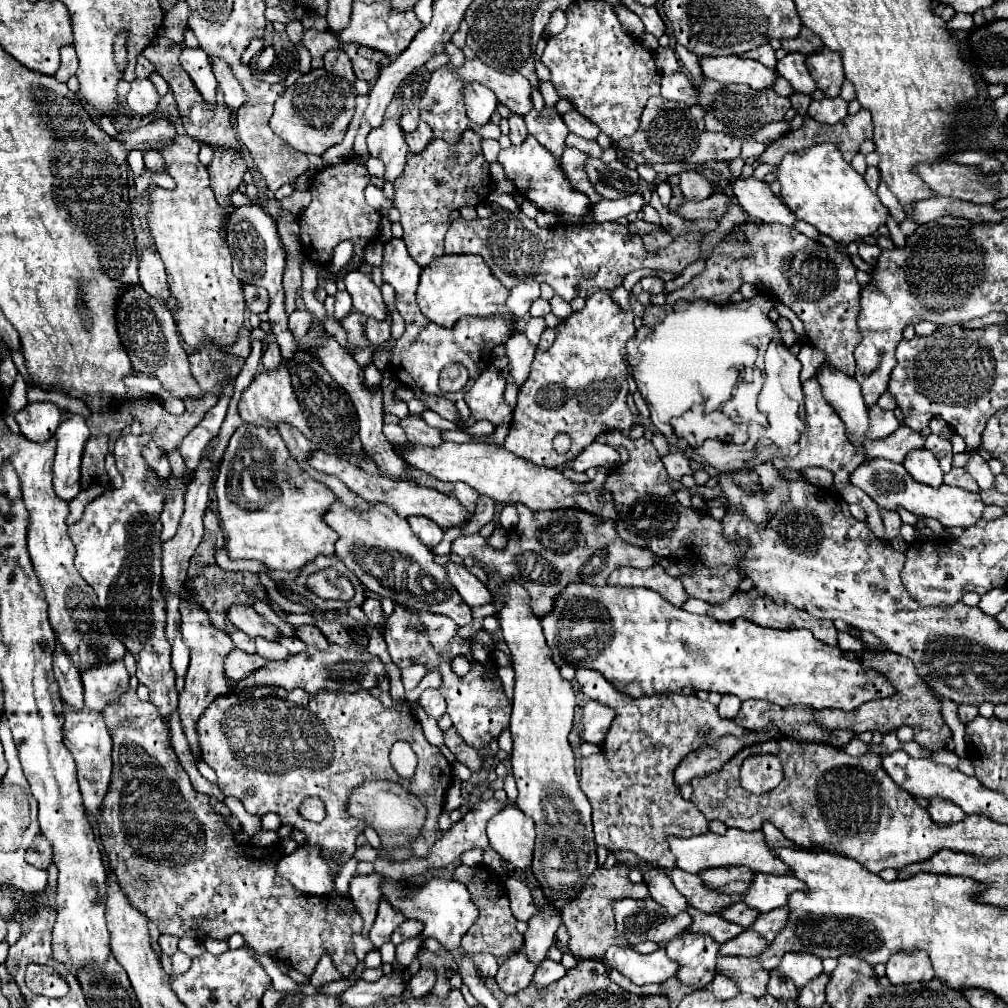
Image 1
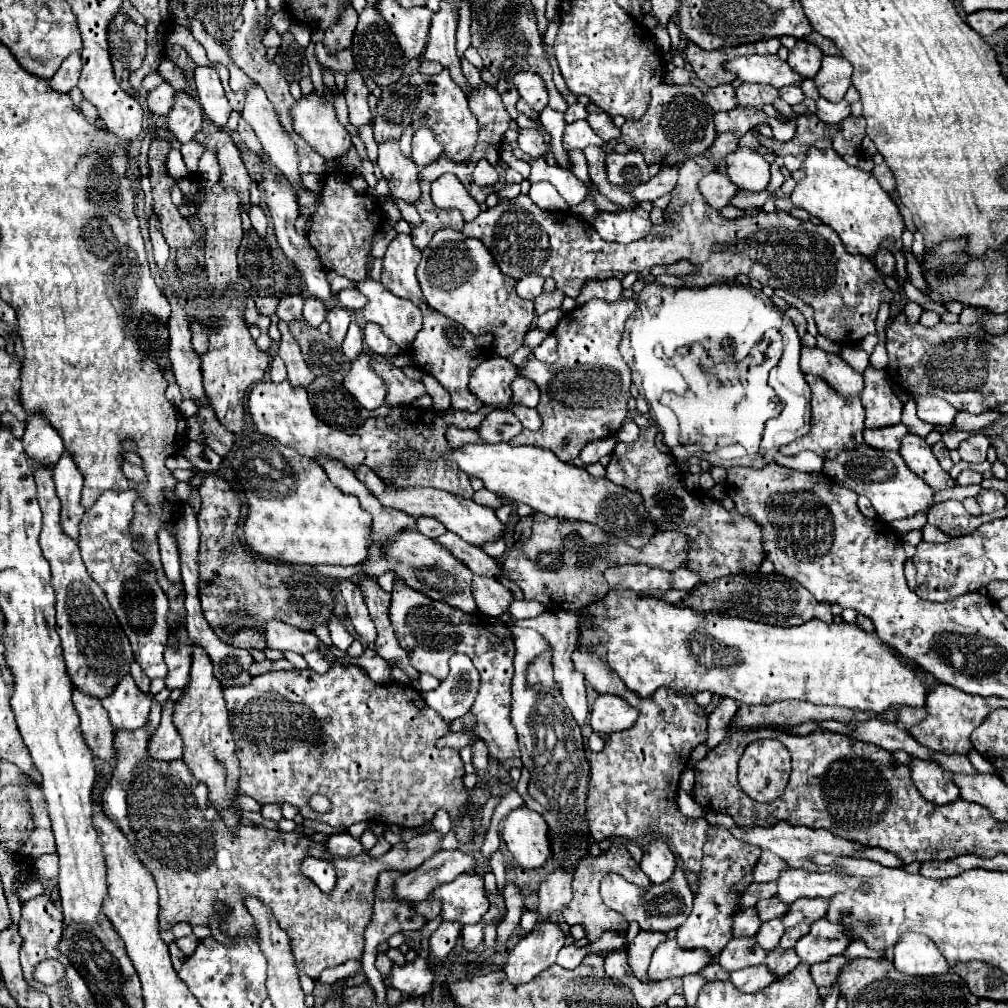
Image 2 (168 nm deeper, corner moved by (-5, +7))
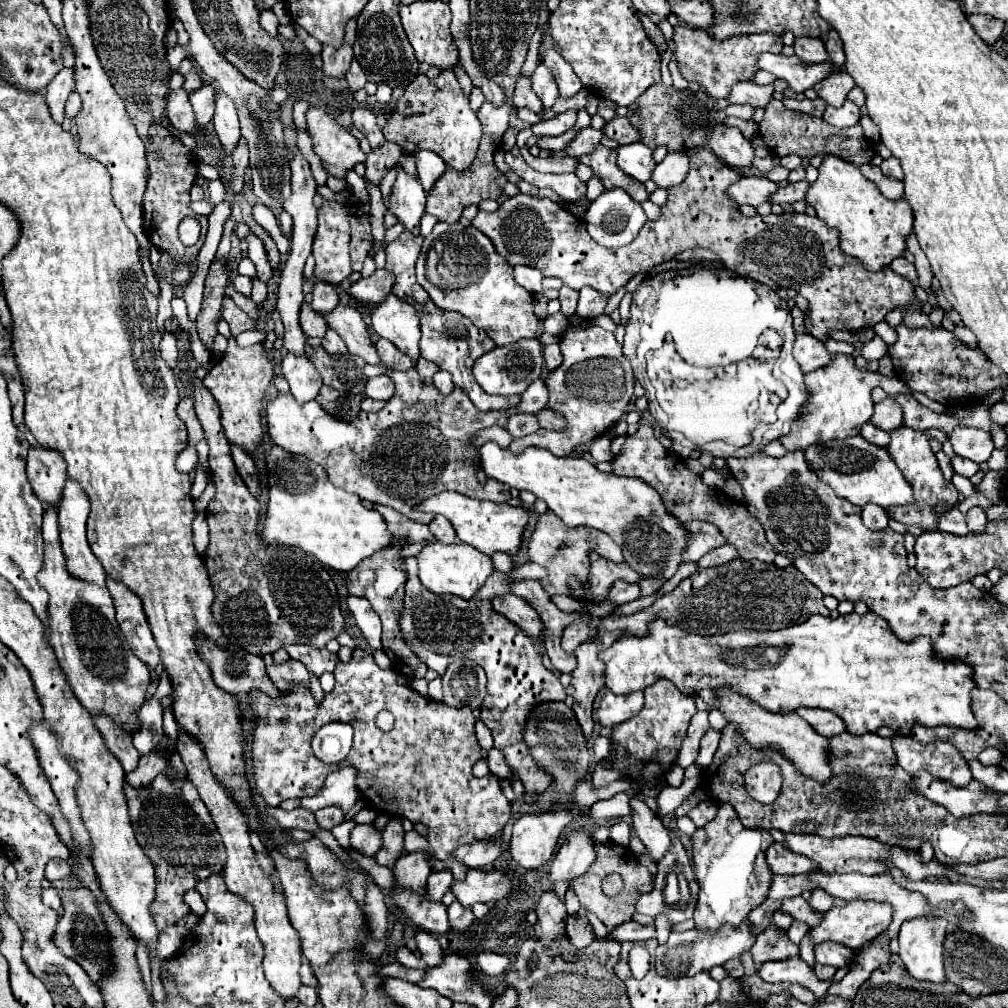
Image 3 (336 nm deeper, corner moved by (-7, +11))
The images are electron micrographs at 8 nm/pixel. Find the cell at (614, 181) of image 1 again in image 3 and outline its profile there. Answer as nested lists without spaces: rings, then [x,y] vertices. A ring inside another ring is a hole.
[[[640,142],[618,148],[618,168],[638,182],[646,182],[650,178],[654,170],[652,164],[656,166],[656,162],[652,162],[652,150]]]

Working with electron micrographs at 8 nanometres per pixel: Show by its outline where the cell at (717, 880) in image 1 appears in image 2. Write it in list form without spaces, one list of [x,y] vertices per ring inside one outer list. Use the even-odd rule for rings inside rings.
[[[762,852],[760,860],[754,868],[754,882],[772,882],[784,870],[788,870],[788,866],[784,866],[782,858],[776,858],[776,854]]]

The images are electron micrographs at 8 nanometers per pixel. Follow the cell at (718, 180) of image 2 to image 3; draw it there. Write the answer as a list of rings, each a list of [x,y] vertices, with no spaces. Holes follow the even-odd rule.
[[[742,176],[738,182],[734,182],[730,188],[726,188],[726,196],[738,204],[750,204],[758,206],[768,200],[772,192],[776,192],[776,184],[768,178],[760,176]]]

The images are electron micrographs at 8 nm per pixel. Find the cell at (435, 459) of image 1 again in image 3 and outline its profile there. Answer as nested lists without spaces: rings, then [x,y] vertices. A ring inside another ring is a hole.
[[[486,442],[480,448],[480,464],[486,470],[488,478],[494,478],[498,482],[504,482],[510,488],[516,490],[528,490],[532,492],[538,500],[546,502],[548,508],[568,526],[592,526],[602,532],[606,532],[620,548],[624,548],[624,558],[630,566],[638,570],[644,578],[672,578],[674,572],[678,570],[680,564],[680,552],[682,546],[686,546],[686,530],[678,520],[674,520],[666,508],[662,506],[660,494],[642,482],[640,478],[622,478],[616,474],[606,474],[600,472],[592,462],[586,458],[558,458],[550,450],[540,448],[540,446],[528,446],[522,452],[512,452],[508,448],[498,446],[496,442]]]

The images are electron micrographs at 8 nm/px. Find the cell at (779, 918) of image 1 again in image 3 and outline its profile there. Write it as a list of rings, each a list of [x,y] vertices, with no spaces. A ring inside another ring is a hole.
[[[814,890],[812,900],[810,900],[810,906],[812,906],[816,912],[826,912],[830,906],[842,906],[842,902],[844,902],[844,900],[834,898],[834,896],[826,894],[824,890]]]

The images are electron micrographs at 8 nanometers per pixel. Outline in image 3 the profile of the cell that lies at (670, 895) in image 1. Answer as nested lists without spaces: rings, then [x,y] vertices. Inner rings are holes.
[[[632,798],[632,818],[634,818],[634,832],[646,846],[646,856],[658,864],[666,852],[670,850],[672,842],[668,836],[668,828],[662,820],[638,798]]]

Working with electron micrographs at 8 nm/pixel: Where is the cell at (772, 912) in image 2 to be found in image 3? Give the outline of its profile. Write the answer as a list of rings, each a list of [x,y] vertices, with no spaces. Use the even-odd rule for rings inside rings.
[[[794,896],[794,898],[784,898],[782,900],[782,908],[784,914],[790,914],[794,920],[804,922],[808,926],[814,926],[814,922],[818,922],[818,918],[822,918],[822,914],[816,914],[814,918],[814,910],[810,910],[808,902],[802,896]]]

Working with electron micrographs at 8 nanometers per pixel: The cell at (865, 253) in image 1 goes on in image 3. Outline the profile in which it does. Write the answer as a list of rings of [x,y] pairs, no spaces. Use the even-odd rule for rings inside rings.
[[[900,256],[900,258],[894,258],[894,260],[892,260],[892,264],[890,264],[888,268],[890,268],[892,272],[896,272],[896,274],[900,274],[900,276],[908,278],[910,282],[916,282],[916,280],[918,280],[914,264],[910,264],[910,262],[908,262],[904,256]]]

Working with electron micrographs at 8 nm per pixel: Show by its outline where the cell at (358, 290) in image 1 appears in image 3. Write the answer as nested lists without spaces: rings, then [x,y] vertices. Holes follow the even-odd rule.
[[[388,294],[384,302],[380,302],[370,312],[372,328],[378,336],[390,340],[412,360],[418,360],[418,340],[420,340],[420,314],[414,306],[396,294]]]

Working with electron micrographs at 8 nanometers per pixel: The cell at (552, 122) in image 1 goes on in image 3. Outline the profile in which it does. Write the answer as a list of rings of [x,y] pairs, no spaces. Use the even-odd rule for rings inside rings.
[[[592,177],[587,183],[587,198],[594,201],[604,190],[602,182],[597,177]]]

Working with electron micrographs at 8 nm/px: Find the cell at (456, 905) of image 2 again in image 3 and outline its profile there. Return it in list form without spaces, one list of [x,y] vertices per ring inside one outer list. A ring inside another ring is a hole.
[[[468,870],[464,880],[452,880],[450,884],[450,892],[462,906],[502,900],[510,888],[512,882],[498,870]]]

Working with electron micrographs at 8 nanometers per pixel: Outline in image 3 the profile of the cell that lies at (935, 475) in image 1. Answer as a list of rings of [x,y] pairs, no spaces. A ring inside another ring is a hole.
[[[900,426],[898,430],[892,432],[892,442],[890,442],[888,448],[890,448],[890,456],[894,458],[898,468],[904,472],[906,480],[912,484],[914,496],[916,496],[914,506],[902,506],[902,508],[896,506],[894,510],[888,512],[888,516],[898,520],[898,522],[904,522],[908,526],[920,526],[924,530],[934,530],[936,520],[938,520],[938,514],[934,512],[934,506],[942,500],[956,506],[958,504],[958,490],[954,488],[952,482],[944,480],[944,476],[940,472],[940,466],[936,462],[936,456],[930,450],[930,444],[928,444],[928,438],[926,438],[924,432],[914,432],[906,426]]]

